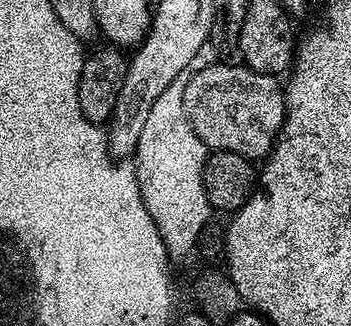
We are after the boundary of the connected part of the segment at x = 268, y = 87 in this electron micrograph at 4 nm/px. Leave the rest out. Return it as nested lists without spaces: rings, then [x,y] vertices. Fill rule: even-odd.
[[[215,63],[186,77],[184,111],[196,135],[200,135],[200,139],[206,144],[207,150],[232,151],[258,163],[269,157],[274,142],[278,140],[278,135],[282,131],[282,124],[286,118],[286,94],[277,76],[257,73],[242,63],[230,64],[234,63]]]

